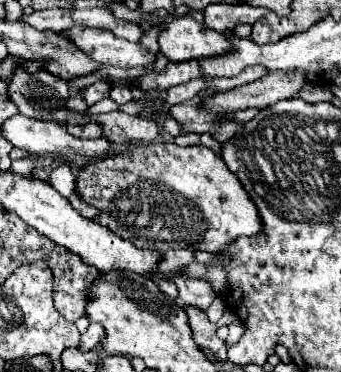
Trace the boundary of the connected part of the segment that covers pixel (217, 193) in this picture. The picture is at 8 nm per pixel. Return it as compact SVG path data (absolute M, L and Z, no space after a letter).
M150 142L150 144L132 144L132 148L128 146L126 150L122 152L116 152L114 156L106 156L98 162L92 162L88 164L80 174L78 174L78 180L76 180L76 192L80 194L80 198L88 204L88 206L94 206L98 210L98 216L94 218L94 222L100 222L102 226L106 226L110 232L118 234L120 238L132 242L136 248L140 250L154 250L154 252L160 252L164 254L166 250L176 250L176 248L190 248L190 250L206 250L206 252L218 252L222 250L226 244L230 244L234 238L238 236L254 236L258 230L260 230L260 218L258 218L258 210L250 198L250 194L246 194L244 186L240 184L240 180L236 178L236 174L232 174L226 166L224 166L224 160L214 154L210 148L202 146L202 144L196 144L196 146L176 146L174 142Z

